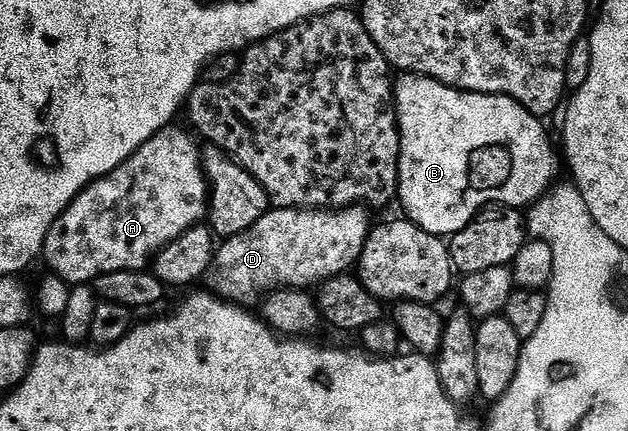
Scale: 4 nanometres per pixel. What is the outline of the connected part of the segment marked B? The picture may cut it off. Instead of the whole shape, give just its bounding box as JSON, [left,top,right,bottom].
[392,74,560,238]

